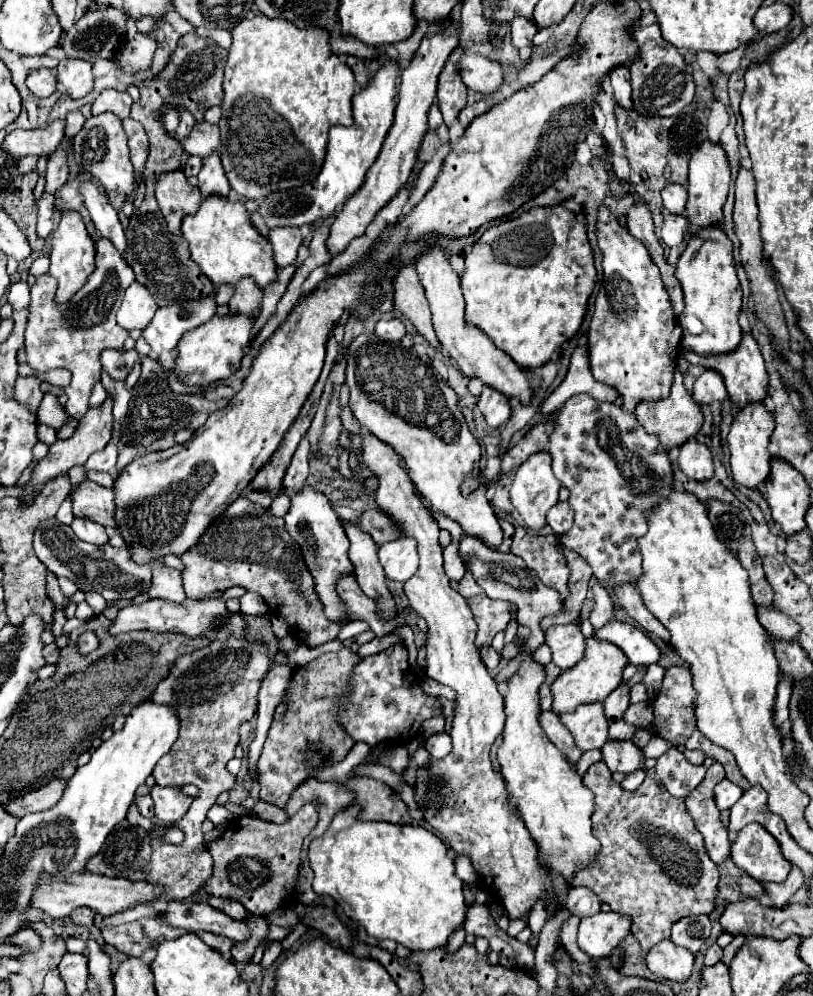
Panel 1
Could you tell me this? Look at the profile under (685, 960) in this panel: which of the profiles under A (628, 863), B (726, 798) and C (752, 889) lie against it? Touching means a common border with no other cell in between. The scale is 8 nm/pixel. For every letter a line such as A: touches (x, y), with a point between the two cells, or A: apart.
A: touches (657, 943)
B: apart
C: apart

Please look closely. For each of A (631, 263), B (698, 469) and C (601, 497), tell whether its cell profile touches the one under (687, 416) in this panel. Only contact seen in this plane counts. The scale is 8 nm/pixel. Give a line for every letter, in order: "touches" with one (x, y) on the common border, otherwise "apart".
A: touches (661, 399)
B: touches (687, 440)
C: touches (649, 433)

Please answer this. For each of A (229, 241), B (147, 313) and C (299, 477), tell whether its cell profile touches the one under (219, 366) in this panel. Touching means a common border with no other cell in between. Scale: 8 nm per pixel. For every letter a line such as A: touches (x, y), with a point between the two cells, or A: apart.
A: touches (243, 314)
B: apart
C: apart

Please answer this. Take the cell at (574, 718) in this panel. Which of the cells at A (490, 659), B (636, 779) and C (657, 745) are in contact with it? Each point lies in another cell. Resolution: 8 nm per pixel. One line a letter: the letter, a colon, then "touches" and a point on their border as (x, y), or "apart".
A: apart
B: apart
C: apart

